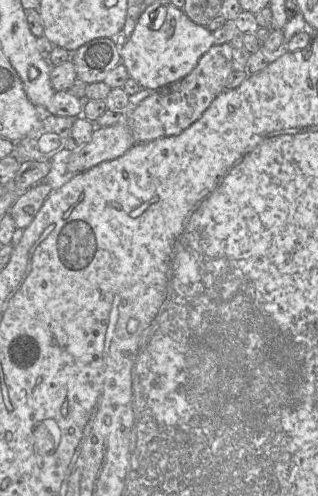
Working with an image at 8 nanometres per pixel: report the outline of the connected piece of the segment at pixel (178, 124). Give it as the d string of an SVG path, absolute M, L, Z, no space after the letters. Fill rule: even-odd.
M230 43L214 44L198 61L196 67L179 81L168 84L156 90L152 95L142 100L137 106L127 110L127 126L135 143L150 142L161 137L174 136L182 133L197 121L216 97L225 90L225 83L233 71L233 47Z

